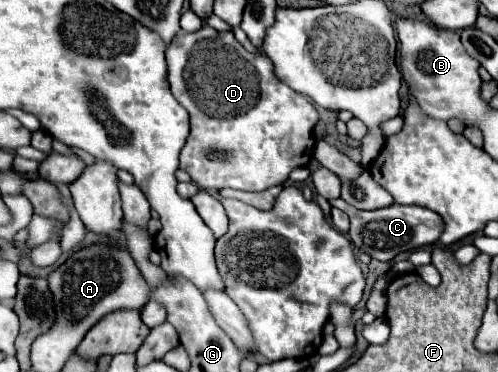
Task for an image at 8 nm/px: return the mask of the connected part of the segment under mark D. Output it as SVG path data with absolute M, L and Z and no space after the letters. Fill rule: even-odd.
M203 24L197 32L179 32L173 42L169 44L167 52L165 52L165 60L167 60L167 80L169 80L169 86L171 86L171 94L175 96L175 100L185 106L185 110L189 112L189 118L191 118L191 134L181 150L181 156L179 156L179 168L185 170L193 182L199 186L199 188L205 188L205 190L221 190L221 188L235 188L235 190L247 190L247 192L261 192L261 190L267 190L271 186L277 186L277 184L283 184L289 176L289 172L293 168L299 168L299 166L307 166L313 158L313 148L315 148L315 138L313 138L313 126L317 124L319 120L319 114L315 110L315 106L299 92L291 90L289 86L285 86L283 82L279 82L279 78L275 76L275 66L273 62L263 56L263 54L249 54L233 36L233 32L217 32L213 30L211 26Z

